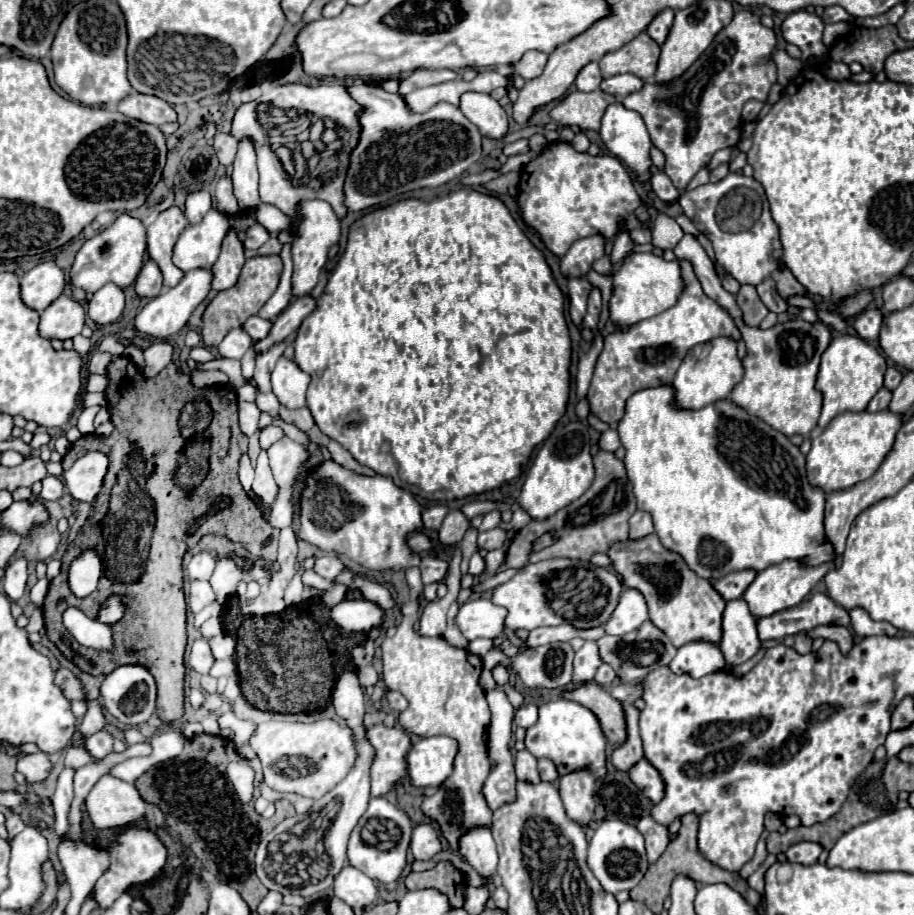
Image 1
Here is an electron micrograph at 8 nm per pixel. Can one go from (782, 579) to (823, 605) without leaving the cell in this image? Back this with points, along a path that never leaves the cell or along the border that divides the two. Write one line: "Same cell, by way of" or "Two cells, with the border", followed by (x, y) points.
Two cells, with the border (757, 619), (766, 618), (775, 614), (775, 612), (781, 612), (781, 610), (797, 606), (797, 604), (800, 604), (817, 589)

